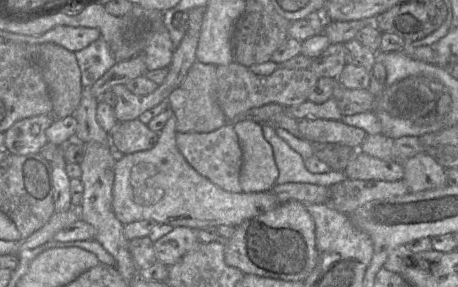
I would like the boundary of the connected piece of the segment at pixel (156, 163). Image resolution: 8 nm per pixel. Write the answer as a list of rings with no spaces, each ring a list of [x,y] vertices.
[[[171,112],[153,148],[118,156],[112,208],[117,219],[124,225],[153,220],[159,224],[194,229],[220,225],[236,227],[281,204],[271,191],[233,193],[212,183],[187,162],[177,147],[176,134],[176,117]]]

